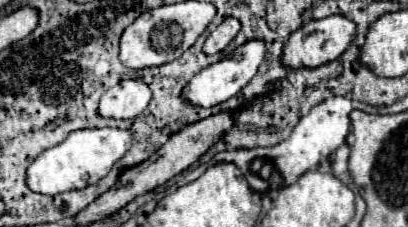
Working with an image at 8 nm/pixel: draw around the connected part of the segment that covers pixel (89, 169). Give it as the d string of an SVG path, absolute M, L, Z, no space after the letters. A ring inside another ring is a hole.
M80 129L72 131L62 143L40 153L26 171L26 183L32 191L42 195L58 195L72 189L84 189L98 183L110 167L128 151L132 145L130 131L122 129Z

